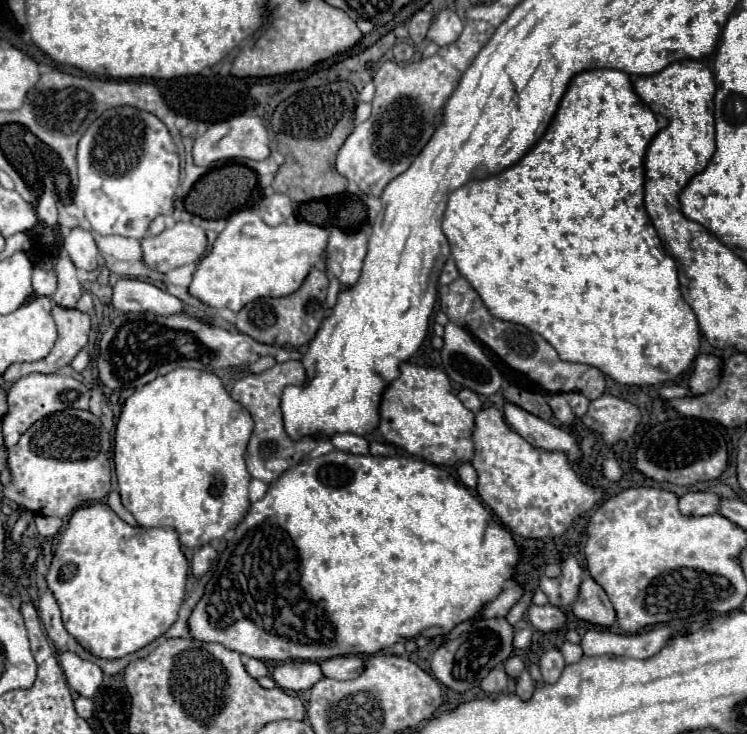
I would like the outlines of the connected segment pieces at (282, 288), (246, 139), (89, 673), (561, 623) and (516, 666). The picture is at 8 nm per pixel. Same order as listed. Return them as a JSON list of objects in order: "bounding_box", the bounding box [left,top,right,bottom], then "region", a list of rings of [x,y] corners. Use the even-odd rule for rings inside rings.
[{"bounding_box":[189,209,327,313],"region":[[[241,209],[227,219],[227,227],[219,233],[211,253],[197,263],[189,293],[213,309],[229,307],[235,313],[259,297],[287,297],[303,285],[317,261],[325,259],[327,241],[327,227],[305,221],[269,227],[259,211]]]},{"bounding_box":[193,115,271,165],"region":[[[237,115],[229,121],[215,123],[207,129],[205,135],[195,139],[193,145],[193,159],[195,165],[209,165],[219,159],[253,159],[253,161],[263,161],[271,153],[269,149],[269,133],[259,115]]]},{"bounding_box":[59,651,103,697],"region":[[[61,651],[59,663],[65,671],[69,687],[75,693],[87,695],[87,697],[95,695],[95,691],[99,689],[99,685],[103,681],[103,671],[93,661],[85,661],[73,651]]]},{"bounding_box":[527,605,567,633],"region":[[[531,605],[527,615],[529,615],[529,623],[539,633],[553,633],[567,627],[567,615],[553,605],[545,605],[545,607]]]},{"bounding_box":[505,655,525,681],"region":[[[513,655],[511,659],[507,659],[507,663],[505,663],[505,673],[507,673],[513,681],[519,679],[519,675],[521,675],[523,669],[525,669],[525,663],[523,663],[523,659],[517,657],[517,655]]]}]

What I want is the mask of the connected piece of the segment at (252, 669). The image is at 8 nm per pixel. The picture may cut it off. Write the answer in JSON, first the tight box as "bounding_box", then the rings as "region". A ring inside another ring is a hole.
{"bounding_box":[243,657,267,677],"region":[[[247,657],[247,659],[243,659],[243,661],[245,661],[245,669],[247,669],[247,673],[249,673],[251,677],[263,677],[263,675],[267,675],[267,667],[265,667],[263,661],[251,659],[251,657]]]}

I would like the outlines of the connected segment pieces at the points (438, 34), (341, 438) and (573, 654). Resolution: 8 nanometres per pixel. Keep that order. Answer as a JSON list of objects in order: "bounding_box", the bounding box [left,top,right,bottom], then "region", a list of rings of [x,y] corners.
[{"bounding_box":[427,9,463,45],"region":[[[443,9],[433,19],[433,25],[427,33],[427,39],[435,41],[437,45],[449,45],[459,37],[461,31],[463,31],[463,21],[457,17],[457,13],[451,9]]]},{"bounding_box":[331,433,369,455],"region":[[[341,433],[341,435],[333,435],[331,443],[335,445],[335,449],[339,451],[347,451],[347,453],[357,453],[357,455],[369,455],[369,443],[365,437],[353,435],[353,433]]]},{"bounding_box":[561,641,583,665],"region":[[[565,641],[565,643],[561,645],[561,653],[563,653],[563,659],[565,659],[567,665],[573,665],[573,663],[577,663],[577,661],[583,657],[581,647],[575,645],[575,643],[569,643],[569,641]]]}]

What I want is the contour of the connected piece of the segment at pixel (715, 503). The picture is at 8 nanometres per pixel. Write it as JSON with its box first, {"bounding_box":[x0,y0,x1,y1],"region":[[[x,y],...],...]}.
{"bounding_box":[679,493,721,515],"region":[[[687,493],[679,499],[679,509],[683,515],[711,515],[719,511],[721,497],[715,493]]]}

